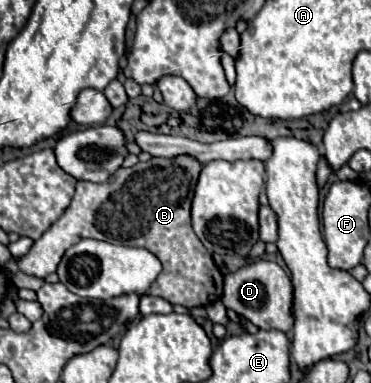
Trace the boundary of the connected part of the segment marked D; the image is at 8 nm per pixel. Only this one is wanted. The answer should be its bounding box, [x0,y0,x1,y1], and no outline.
[221,260,295,332]

